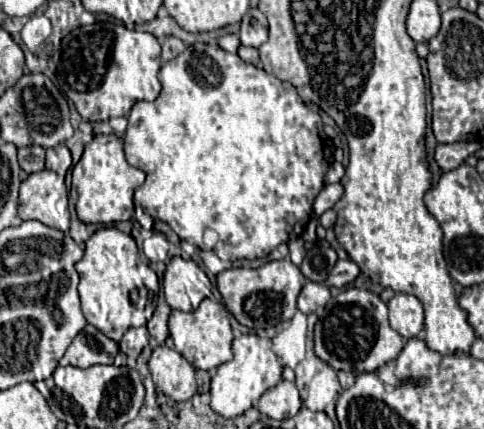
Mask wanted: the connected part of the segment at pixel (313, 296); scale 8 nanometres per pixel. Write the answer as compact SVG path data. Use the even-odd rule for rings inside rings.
M307 280L297 298L297 308L303 314L311 314L319 306L325 306L327 300L329 300L329 288L325 284L311 284L311 280Z

